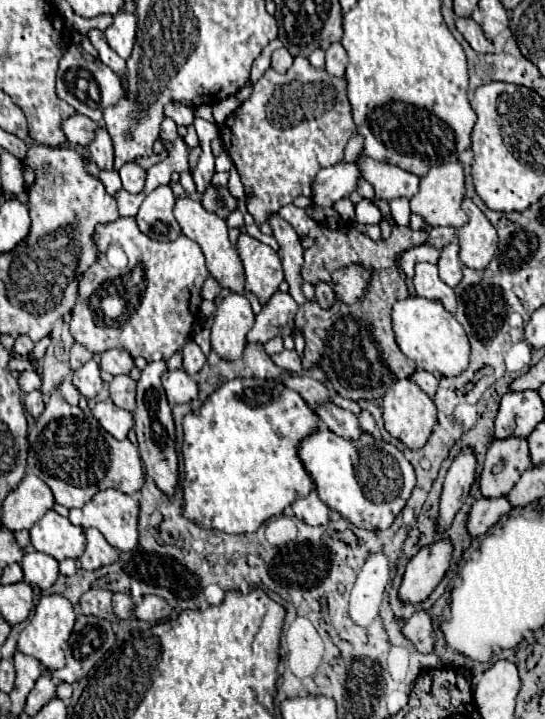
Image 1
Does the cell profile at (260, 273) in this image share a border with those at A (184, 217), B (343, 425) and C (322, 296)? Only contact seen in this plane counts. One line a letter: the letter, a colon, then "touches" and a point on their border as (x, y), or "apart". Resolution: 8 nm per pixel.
A: touches (244, 277)
B: apart
C: apart

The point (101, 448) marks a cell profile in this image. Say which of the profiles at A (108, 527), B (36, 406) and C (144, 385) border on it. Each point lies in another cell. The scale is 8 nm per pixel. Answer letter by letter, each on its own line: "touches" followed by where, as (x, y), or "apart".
A: touches (99, 492)
B: touches (42, 412)
C: touches (141, 461)

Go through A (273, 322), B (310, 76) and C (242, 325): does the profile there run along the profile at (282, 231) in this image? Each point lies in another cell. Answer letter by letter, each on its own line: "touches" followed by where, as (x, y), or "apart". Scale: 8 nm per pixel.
A: touches (293, 298)
B: touches (270, 214)
C: apart

